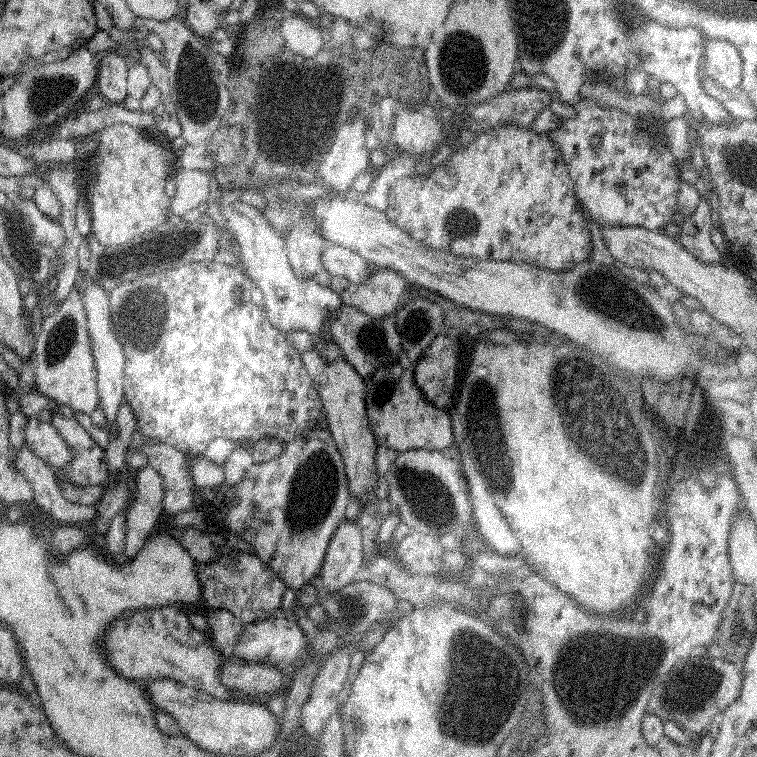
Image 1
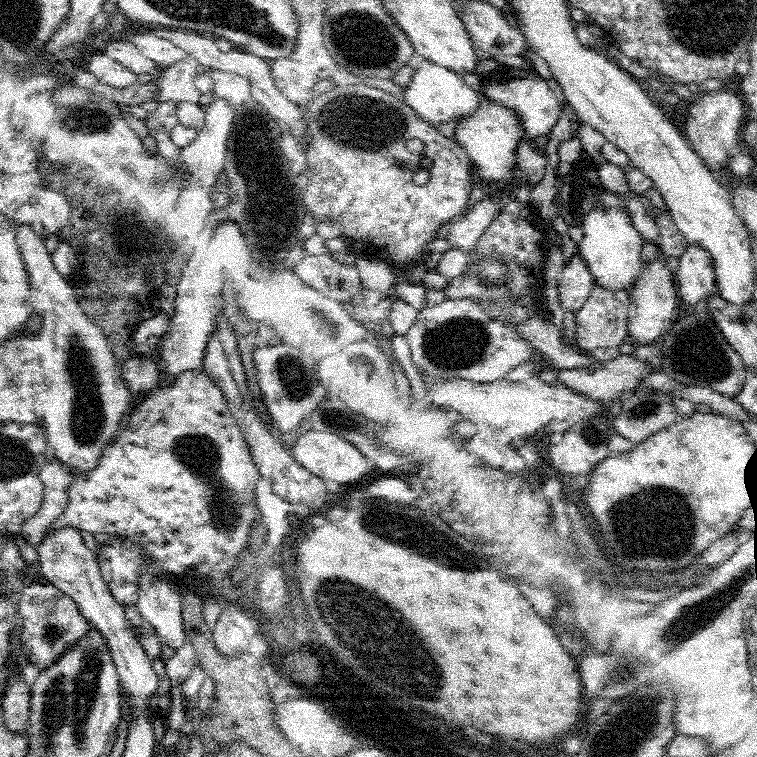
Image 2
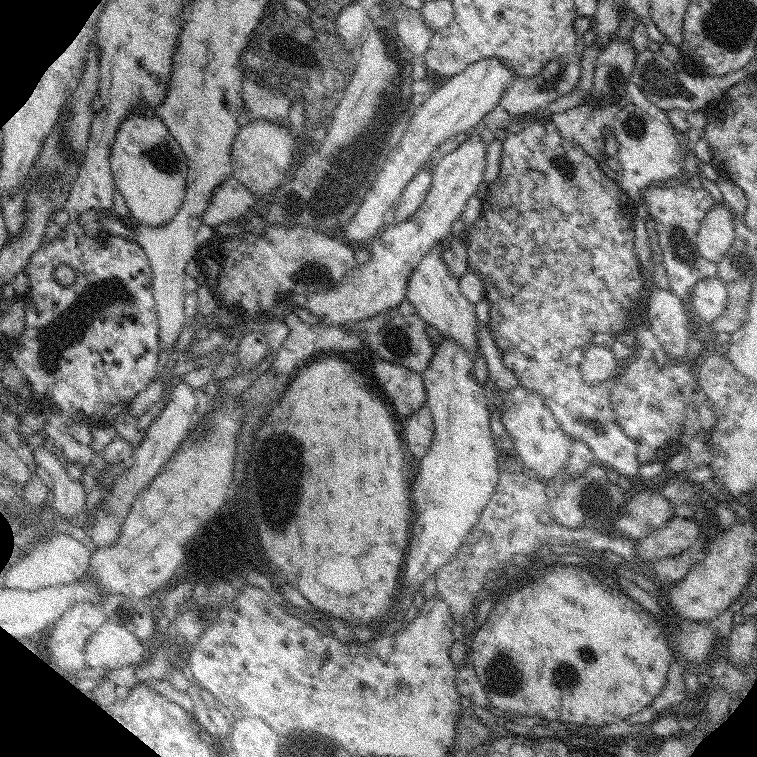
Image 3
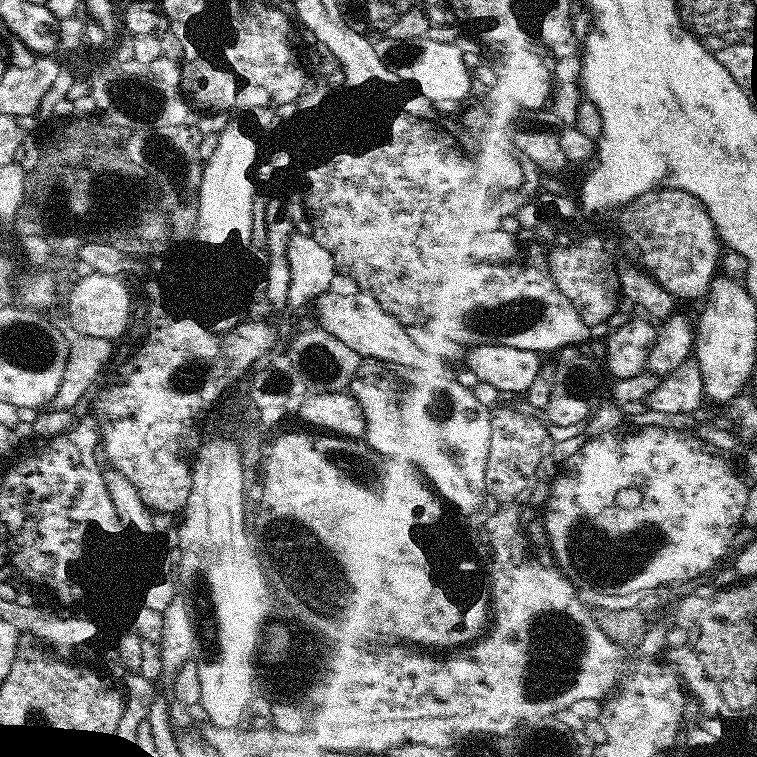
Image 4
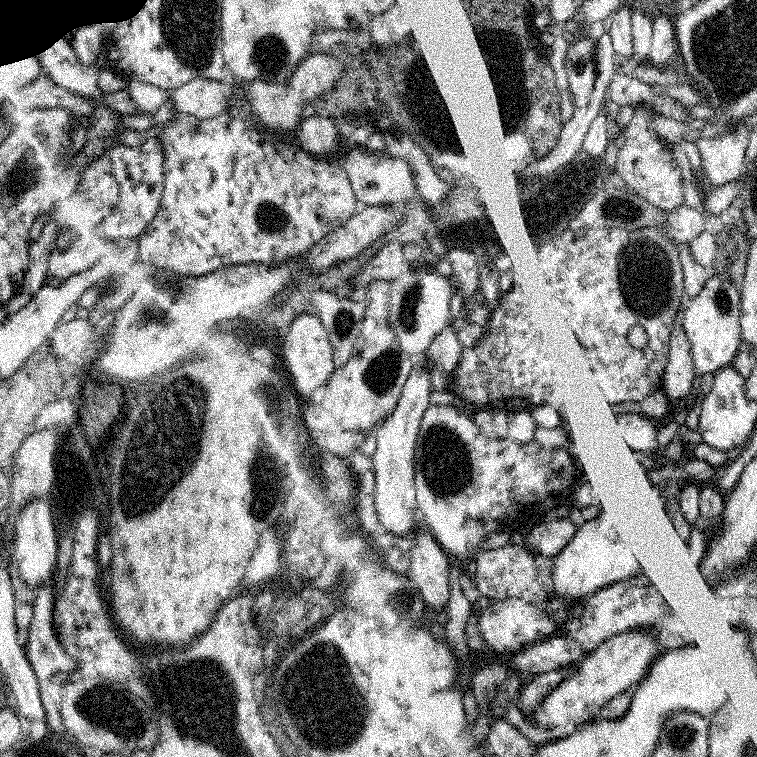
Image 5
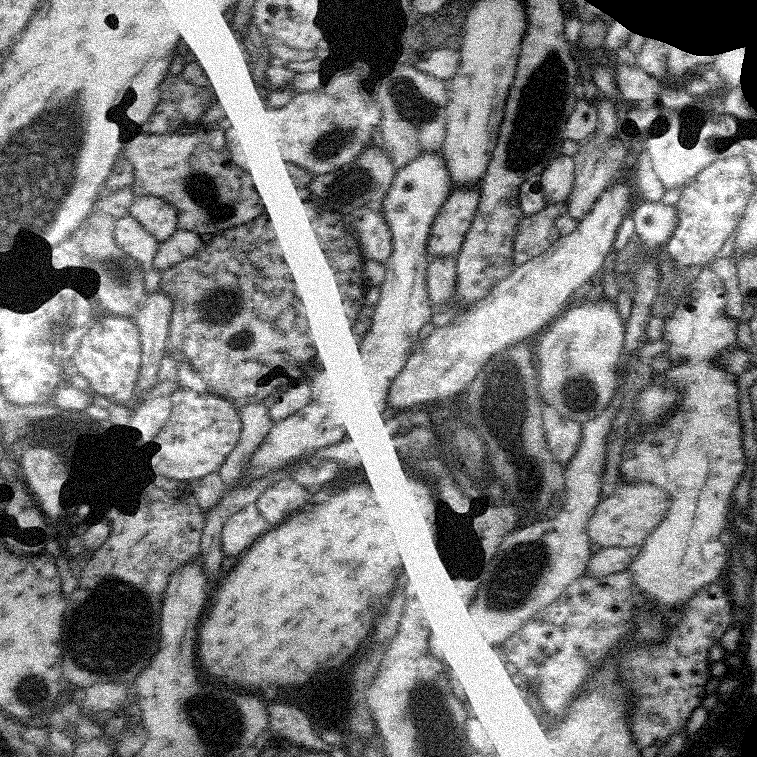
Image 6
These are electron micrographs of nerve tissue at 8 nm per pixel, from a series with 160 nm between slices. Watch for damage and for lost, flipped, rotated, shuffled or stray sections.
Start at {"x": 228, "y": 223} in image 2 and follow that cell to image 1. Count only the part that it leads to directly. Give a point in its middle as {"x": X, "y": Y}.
{"x": 368, "y": 344}

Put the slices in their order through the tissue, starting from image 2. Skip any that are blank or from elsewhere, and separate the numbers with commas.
2, 5, 1, 4, 3, 6

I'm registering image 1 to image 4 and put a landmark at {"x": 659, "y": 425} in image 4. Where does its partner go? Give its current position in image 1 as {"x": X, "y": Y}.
{"x": 356, "y": 693}

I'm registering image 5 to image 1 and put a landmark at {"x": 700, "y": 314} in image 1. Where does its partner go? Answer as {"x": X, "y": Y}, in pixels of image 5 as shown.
{"x": 60, "y": 336}

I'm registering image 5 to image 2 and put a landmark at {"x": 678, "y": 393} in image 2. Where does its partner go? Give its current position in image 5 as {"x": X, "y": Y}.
{"x": 454, "y": 678}

